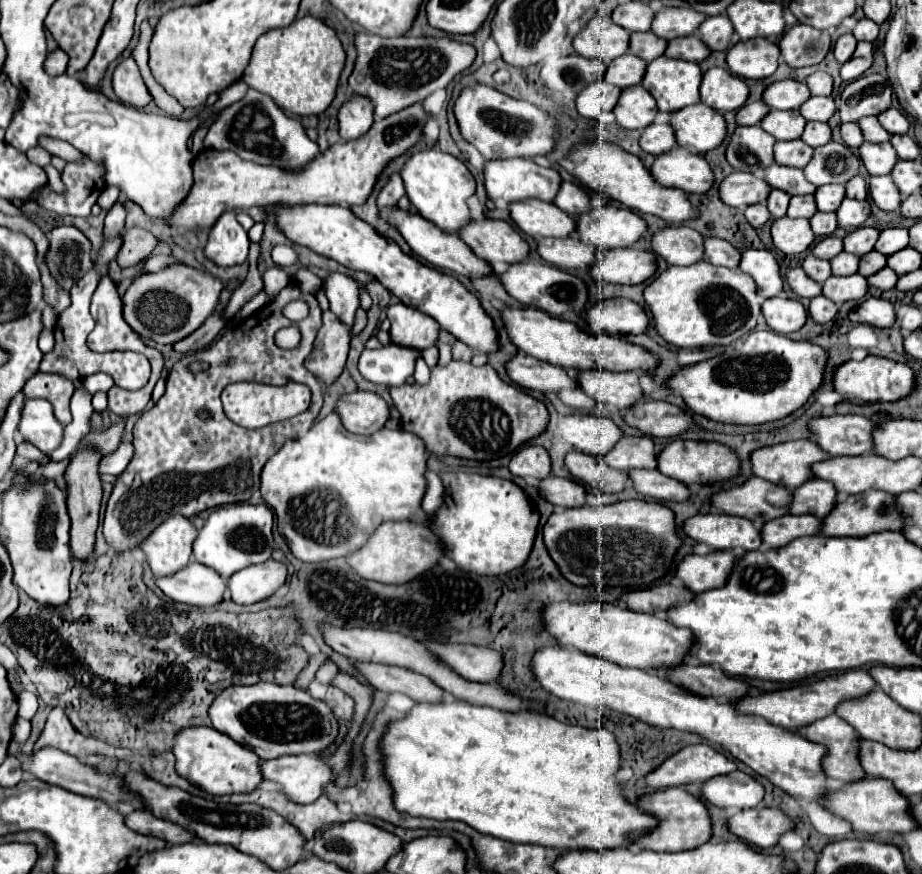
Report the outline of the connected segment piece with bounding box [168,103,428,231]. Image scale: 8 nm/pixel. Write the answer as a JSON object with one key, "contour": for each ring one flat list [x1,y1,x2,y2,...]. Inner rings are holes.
{"contour":[[420,103,402,109,372,125,372,129,354,141,336,143,326,153,318,155,304,171,288,173,278,167,258,165,252,161,242,161,234,151,204,149,194,159,194,185,188,197,174,209,168,217,170,227,182,229,208,229,216,219,230,209,250,209,268,205,302,205,302,203,336,203,336,205,362,205,378,173,384,165,408,151,422,135,422,123,428,121,428,113]]}

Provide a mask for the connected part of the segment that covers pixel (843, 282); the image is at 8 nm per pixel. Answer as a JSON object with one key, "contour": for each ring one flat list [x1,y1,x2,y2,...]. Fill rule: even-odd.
{"contour":[[854,273,848,277,828,277,822,285,822,295,834,301,836,305,842,305,852,299,862,299,868,293,868,283,862,275]]}

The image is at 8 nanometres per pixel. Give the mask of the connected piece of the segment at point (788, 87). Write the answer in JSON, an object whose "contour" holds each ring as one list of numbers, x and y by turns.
{"contour":[[796,79,776,81,768,85,766,91,762,93,762,101,770,109,798,109,808,97,810,97,810,91,806,83]]}

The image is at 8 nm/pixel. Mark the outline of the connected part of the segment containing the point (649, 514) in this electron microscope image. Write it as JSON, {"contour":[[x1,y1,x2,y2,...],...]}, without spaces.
{"contour":[[618,501,604,507,574,507,574,509,558,509,554,511,544,529,544,545,562,571,562,575,574,585,610,585,610,587,626,587,626,589,642,589,650,587,650,583,662,577,672,567,672,557,680,545,680,539,674,533,674,513,652,501]]}

